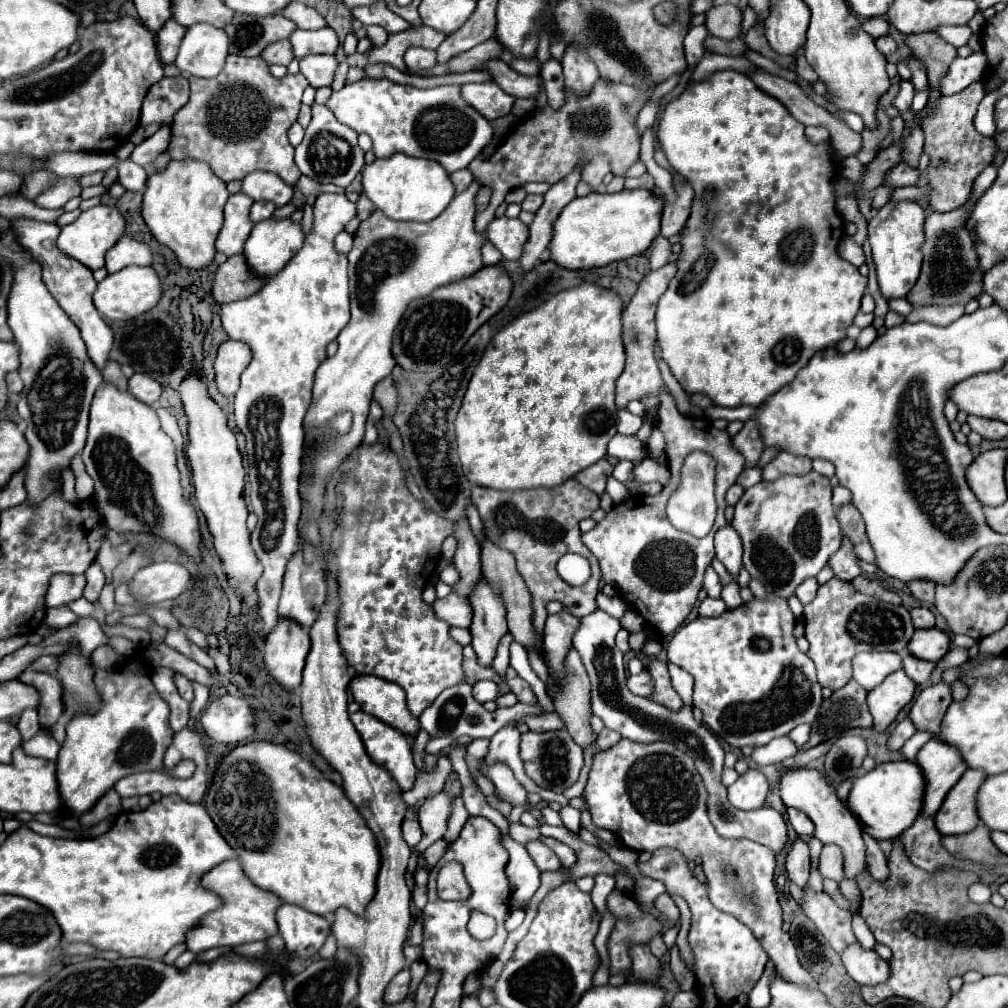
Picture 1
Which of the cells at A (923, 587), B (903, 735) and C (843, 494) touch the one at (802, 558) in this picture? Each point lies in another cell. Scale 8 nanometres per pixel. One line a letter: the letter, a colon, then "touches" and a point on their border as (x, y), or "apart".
A: apart
B: apart
C: touches (831, 499)

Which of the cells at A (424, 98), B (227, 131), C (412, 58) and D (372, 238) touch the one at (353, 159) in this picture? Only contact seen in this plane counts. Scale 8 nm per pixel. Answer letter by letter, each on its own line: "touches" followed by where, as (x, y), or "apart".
A: touches (339, 120)
B: touches (295, 163)
C: apart
D: apart

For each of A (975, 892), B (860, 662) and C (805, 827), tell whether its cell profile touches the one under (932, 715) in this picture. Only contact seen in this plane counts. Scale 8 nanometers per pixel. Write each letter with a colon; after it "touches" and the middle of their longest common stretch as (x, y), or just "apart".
A: apart
B: apart
C: apart

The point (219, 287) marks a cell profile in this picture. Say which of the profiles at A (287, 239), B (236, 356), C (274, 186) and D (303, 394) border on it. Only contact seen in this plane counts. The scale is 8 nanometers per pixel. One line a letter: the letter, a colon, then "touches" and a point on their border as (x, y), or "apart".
A: touches (250, 268)
B: apart
C: apart
D: touches (243, 298)

